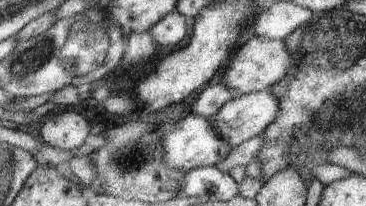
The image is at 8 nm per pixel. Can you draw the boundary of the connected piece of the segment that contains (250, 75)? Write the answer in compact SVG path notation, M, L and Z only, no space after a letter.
M255 35L231 56L230 63L223 74L222 83L234 97L269 89L289 75L289 70L293 66L291 54L293 53L289 52L285 42Z

